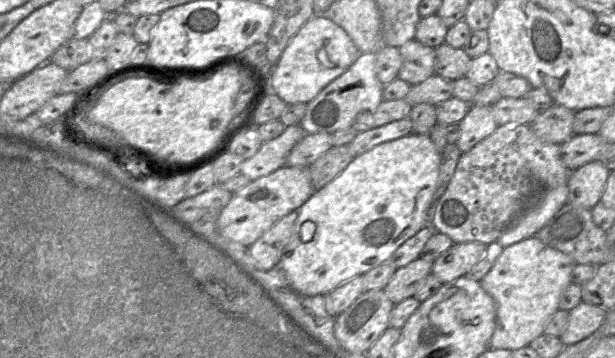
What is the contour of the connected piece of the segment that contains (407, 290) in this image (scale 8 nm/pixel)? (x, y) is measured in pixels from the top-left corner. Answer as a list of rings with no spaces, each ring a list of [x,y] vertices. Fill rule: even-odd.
[[[421,257],[404,267],[398,268],[388,284],[383,288],[388,298],[397,304],[406,298],[413,297],[418,288],[431,273],[434,261]]]

